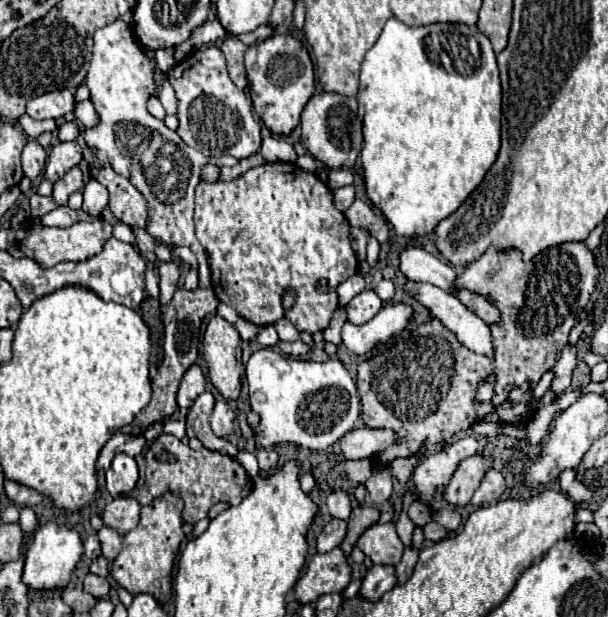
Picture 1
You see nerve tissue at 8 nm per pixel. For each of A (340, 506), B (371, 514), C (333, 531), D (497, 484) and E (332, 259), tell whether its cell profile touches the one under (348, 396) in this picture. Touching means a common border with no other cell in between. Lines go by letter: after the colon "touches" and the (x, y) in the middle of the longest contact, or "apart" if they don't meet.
A: apart
B: apart
C: apart
D: apart
E: apart

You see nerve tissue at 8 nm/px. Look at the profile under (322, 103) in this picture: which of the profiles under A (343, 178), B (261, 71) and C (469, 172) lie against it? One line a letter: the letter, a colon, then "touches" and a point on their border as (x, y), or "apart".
A: touches (339, 168)
B: touches (304, 106)
C: touches (361, 128)

